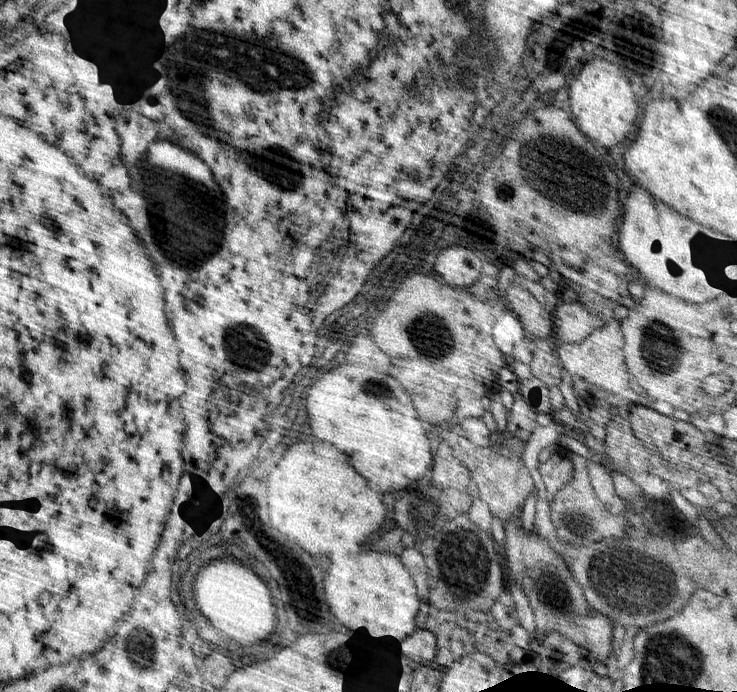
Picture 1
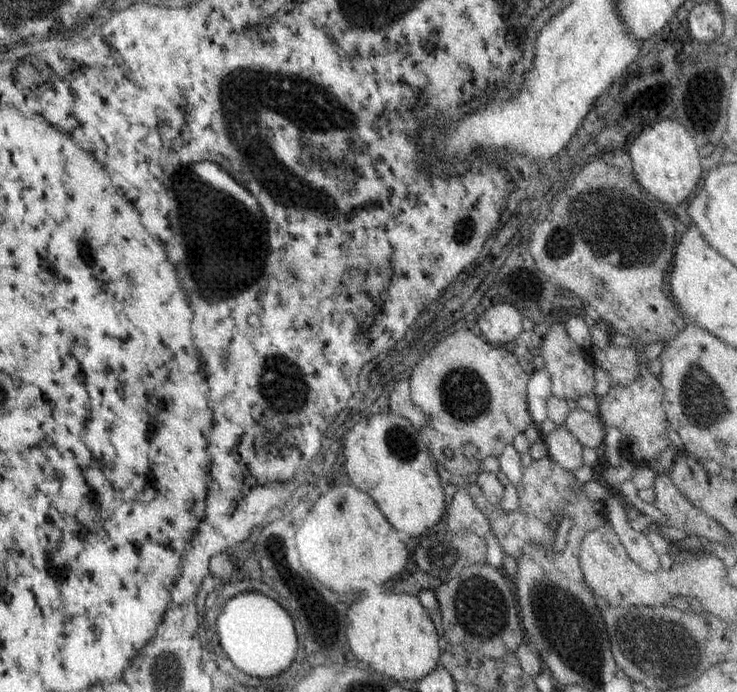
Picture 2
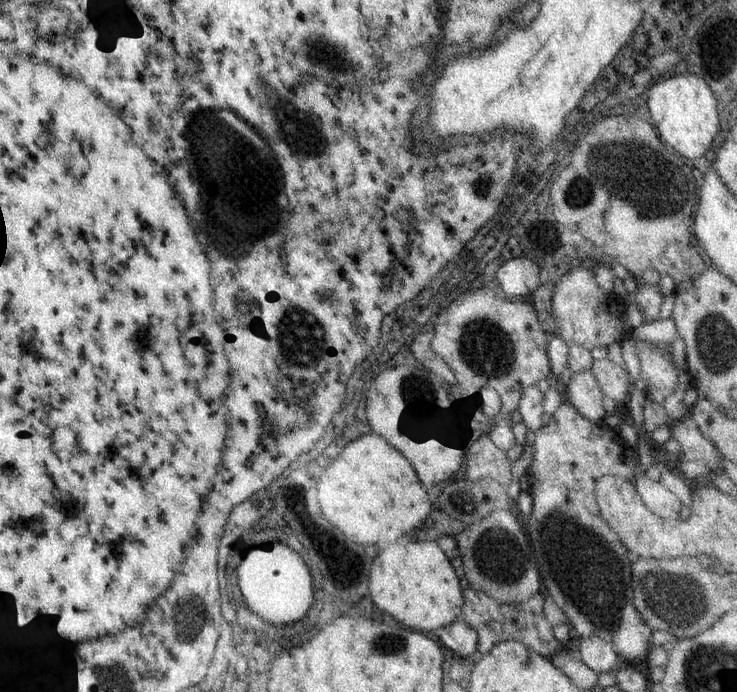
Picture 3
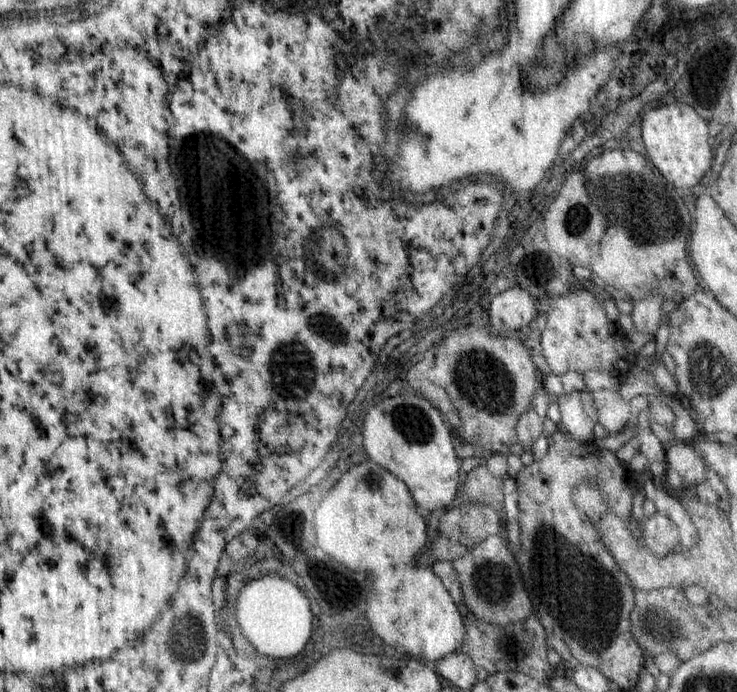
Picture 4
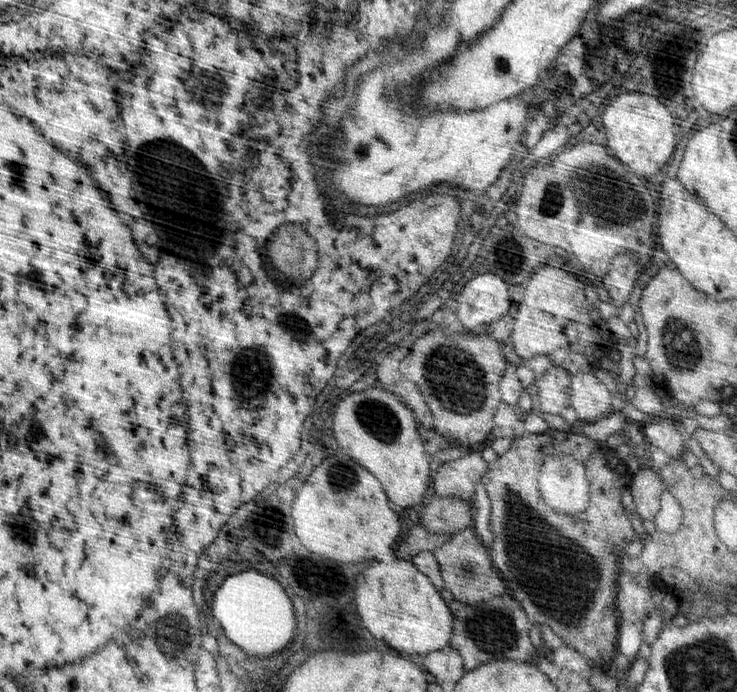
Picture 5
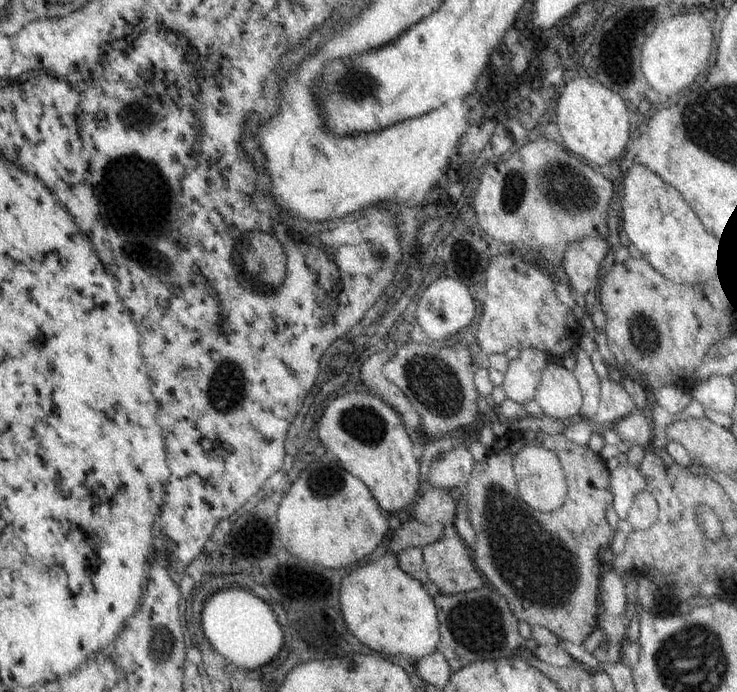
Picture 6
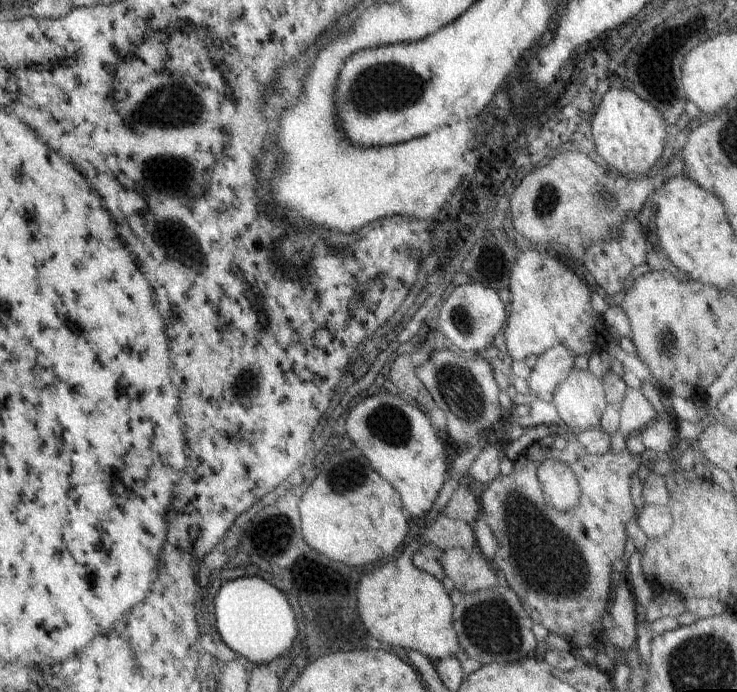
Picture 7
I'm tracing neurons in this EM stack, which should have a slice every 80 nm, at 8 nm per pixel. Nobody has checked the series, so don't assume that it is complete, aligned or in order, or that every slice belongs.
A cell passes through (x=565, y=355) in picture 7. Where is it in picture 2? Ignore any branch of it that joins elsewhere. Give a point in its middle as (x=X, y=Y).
(x=562, y=447)

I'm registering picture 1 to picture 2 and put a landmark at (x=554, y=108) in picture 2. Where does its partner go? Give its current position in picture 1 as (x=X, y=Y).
(x=493, y=57)

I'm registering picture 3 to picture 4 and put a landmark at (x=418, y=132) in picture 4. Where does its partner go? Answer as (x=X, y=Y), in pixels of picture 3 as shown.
(x=421, y=102)

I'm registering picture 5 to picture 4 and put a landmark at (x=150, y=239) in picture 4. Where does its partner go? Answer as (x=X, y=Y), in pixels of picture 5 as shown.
(x=121, y=250)

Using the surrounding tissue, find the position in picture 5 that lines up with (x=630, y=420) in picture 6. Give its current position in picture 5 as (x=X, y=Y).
(x=660, y=425)

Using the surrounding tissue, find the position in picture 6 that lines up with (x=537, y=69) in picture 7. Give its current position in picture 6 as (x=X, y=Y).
(x=494, y=64)

